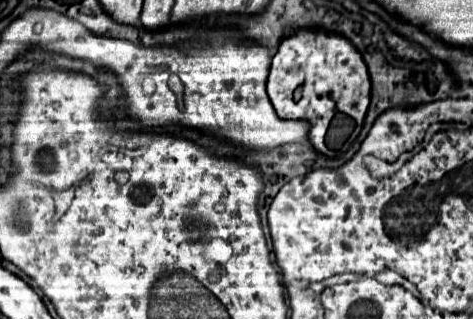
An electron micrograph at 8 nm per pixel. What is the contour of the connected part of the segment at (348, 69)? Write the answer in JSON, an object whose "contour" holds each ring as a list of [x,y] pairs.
{"contour":[[[300,30],[280,42],[268,76],[268,96],[280,118],[306,120],[310,124],[308,142],[322,154],[326,148],[324,136],[338,112],[348,114],[358,124],[364,122],[370,104],[370,78],[362,56],[346,38],[320,30]]]}

